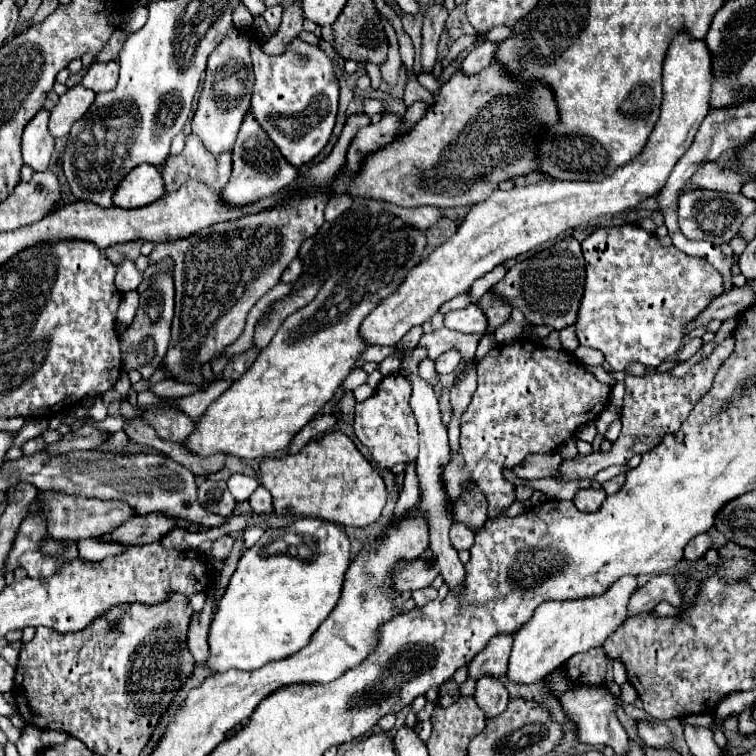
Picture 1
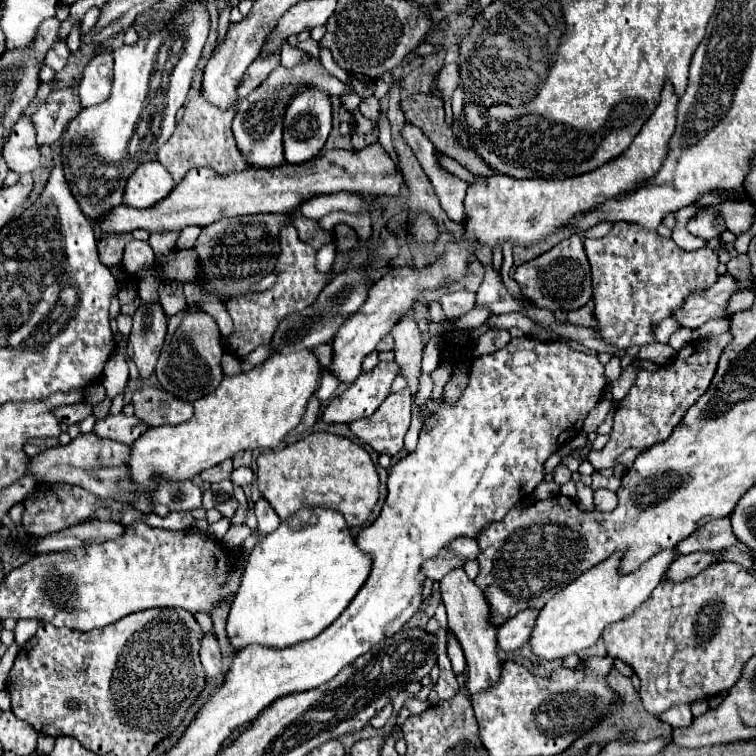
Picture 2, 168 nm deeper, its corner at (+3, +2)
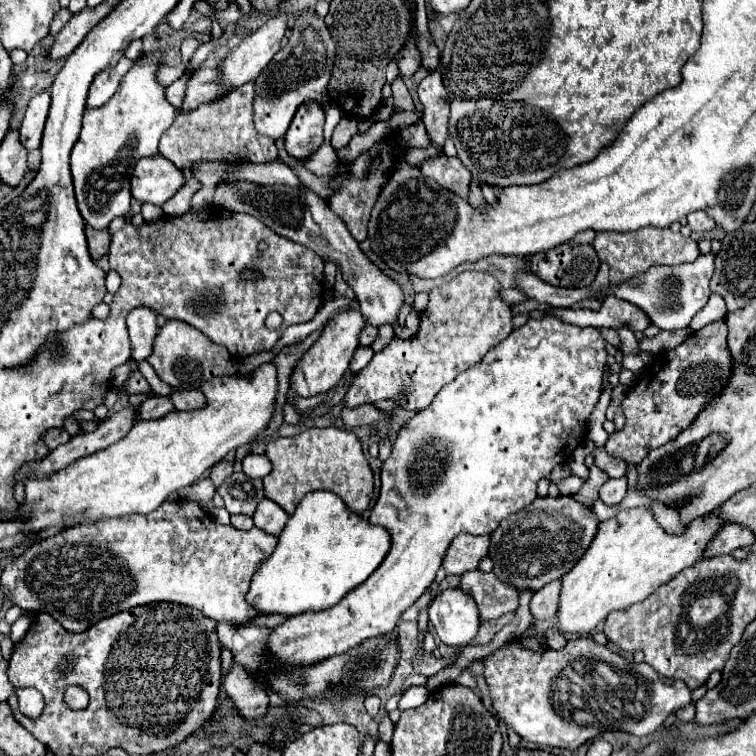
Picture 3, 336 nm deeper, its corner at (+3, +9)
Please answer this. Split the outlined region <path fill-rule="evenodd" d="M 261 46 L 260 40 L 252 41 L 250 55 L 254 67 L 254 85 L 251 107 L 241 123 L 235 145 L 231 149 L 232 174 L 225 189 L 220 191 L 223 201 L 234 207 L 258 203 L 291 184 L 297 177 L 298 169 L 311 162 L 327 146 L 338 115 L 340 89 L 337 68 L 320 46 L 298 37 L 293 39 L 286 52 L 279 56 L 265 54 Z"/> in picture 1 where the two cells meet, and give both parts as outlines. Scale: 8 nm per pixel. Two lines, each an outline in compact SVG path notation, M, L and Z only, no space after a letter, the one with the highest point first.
M300 37L279 56L265 54L261 46L260 40L254 40L250 49L254 67L250 112L284 159L299 169L321 153L334 131L340 96L337 68L320 46Z
M247 111L235 139L232 151L232 174L225 189L220 191L223 201L231 206L238 207L258 203L261 200L274 196L283 187L291 184L298 174L298 168L284 159L283 153L271 141L259 121Z

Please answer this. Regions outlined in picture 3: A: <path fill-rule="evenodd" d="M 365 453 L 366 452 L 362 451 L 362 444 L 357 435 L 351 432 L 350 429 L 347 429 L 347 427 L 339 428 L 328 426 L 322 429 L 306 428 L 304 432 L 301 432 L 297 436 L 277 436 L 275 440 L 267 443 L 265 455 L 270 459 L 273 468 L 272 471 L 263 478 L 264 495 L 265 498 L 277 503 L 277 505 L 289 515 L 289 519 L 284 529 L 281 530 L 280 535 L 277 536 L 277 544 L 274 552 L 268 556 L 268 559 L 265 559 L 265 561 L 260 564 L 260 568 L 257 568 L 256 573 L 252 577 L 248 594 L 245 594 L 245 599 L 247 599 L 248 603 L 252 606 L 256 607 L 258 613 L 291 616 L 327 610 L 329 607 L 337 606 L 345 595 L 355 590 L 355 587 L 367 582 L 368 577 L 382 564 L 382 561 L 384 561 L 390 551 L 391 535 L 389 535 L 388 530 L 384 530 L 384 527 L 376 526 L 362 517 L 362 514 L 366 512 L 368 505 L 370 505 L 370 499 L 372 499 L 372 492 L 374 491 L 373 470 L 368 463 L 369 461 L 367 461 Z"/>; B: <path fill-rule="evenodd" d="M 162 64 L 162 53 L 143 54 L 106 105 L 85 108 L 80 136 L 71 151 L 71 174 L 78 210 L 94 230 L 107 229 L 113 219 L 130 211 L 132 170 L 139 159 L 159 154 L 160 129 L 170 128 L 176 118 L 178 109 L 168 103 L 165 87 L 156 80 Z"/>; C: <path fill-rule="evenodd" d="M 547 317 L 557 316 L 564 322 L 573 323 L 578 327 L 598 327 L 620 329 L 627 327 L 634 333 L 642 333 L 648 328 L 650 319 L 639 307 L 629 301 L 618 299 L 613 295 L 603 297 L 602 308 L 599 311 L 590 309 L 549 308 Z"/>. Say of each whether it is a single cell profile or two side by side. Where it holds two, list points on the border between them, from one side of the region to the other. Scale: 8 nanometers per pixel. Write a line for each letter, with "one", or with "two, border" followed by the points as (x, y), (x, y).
A: two, border (361, 514), (350, 509), (333, 492), (317, 489), (308, 492), (299, 501), (290, 516)
B: one
C: one

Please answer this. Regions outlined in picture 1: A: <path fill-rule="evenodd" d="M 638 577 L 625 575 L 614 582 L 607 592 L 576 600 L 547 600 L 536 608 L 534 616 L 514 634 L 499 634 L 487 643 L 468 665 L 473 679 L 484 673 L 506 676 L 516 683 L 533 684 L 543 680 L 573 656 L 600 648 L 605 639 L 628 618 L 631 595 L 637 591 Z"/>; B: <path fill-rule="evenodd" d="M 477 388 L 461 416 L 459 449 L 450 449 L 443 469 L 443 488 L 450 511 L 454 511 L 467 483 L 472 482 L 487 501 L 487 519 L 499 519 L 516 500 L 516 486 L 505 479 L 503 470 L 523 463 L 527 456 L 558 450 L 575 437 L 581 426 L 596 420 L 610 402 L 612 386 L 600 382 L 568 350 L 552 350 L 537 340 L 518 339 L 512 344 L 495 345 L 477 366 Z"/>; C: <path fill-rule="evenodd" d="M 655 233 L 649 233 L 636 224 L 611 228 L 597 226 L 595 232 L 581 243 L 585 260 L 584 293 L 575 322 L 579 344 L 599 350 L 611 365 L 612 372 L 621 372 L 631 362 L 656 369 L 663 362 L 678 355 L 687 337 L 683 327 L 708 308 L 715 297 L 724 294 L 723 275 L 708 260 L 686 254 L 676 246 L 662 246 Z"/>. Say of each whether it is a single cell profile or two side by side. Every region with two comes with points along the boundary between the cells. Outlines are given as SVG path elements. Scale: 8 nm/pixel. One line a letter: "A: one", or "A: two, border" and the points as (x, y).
A: two, border (514, 634), (512, 636), (512, 647), (506, 673)
B: one
C: one

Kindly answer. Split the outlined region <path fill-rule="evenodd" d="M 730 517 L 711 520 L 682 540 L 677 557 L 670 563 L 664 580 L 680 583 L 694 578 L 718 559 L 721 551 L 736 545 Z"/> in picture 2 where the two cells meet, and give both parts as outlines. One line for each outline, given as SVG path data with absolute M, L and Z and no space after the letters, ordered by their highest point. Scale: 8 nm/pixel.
M730 517L711 520L700 529L682 540L677 547L679 555L694 552L710 552L720 554L721 551L736 545L737 538L732 533Z
M694 552L688 555L677 555L670 563L664 580L680 583L694 578L708 565L712 565L718 559L718 554L710 552Z

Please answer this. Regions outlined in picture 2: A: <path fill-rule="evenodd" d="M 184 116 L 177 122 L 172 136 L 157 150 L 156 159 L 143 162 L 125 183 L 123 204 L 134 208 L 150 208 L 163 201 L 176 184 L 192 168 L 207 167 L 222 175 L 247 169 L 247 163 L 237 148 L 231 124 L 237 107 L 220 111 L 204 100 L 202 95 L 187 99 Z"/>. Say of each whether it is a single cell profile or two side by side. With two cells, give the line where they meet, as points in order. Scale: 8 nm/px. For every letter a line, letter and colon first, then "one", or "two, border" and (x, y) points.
A: two, border (156, 158), (167, 171), (176, 183)

